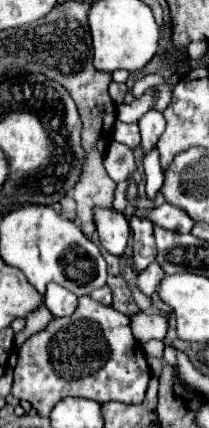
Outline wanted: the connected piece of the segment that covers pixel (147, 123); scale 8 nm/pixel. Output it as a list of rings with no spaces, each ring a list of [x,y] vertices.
[[[149,110],[147,114],[141,116],[139,128],[141,128],[141,146],[143,146],[143,152],[147,154],[157,144],[159,136],[161,136],[161,132],[165,128],[163,114],[157,112],[157,110]]]

